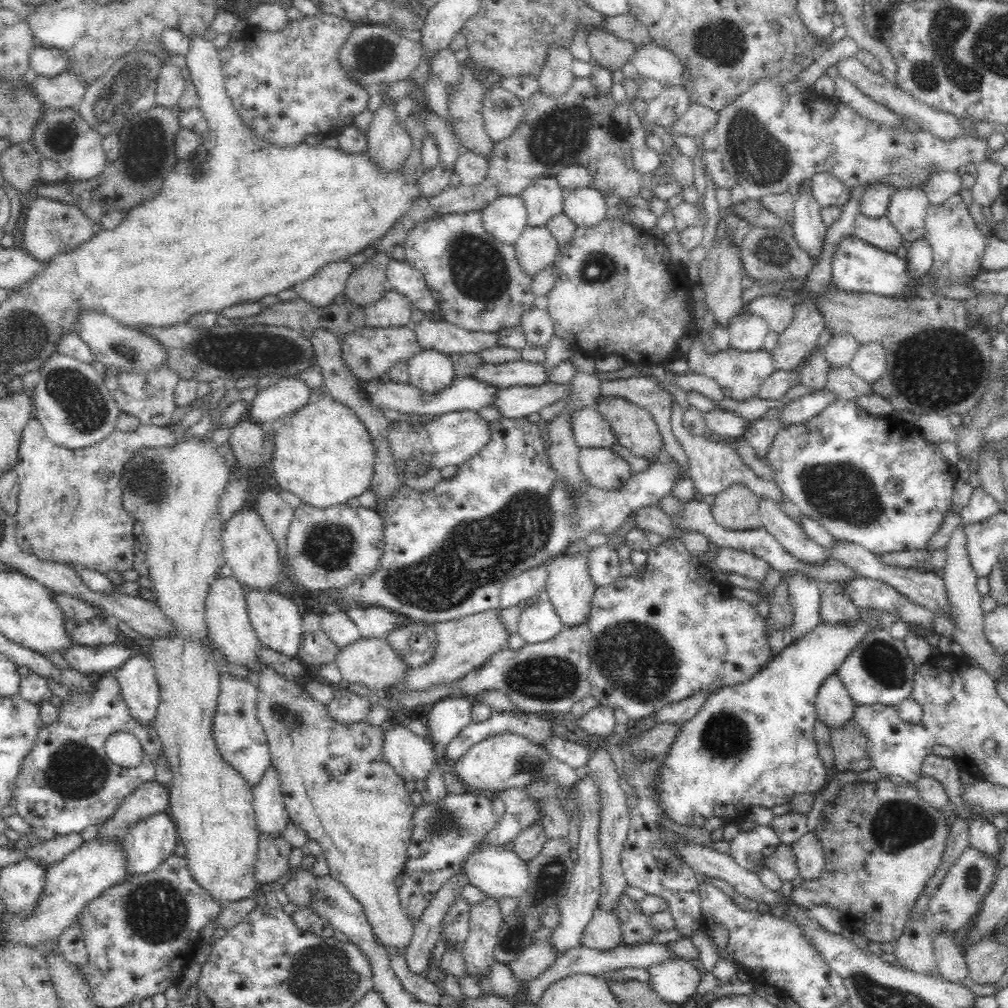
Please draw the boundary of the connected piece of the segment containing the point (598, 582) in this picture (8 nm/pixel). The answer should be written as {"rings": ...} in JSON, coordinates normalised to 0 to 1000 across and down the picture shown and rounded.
{"rings":[[[602,539],[583,544],[583,567],[591,583],[603,581],[615,572],[613,549]]]}

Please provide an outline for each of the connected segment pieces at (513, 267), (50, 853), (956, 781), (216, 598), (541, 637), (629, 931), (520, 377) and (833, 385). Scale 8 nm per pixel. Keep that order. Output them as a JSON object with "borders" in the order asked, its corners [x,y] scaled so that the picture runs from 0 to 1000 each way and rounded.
{"borders":[[[[477,209],[442,211],[429,215],[421,221],[415,219],[405,230],[399,242],[402,259],[416,268],[438,308],[437,315],[446,321],[468,329],[491,329],[516,321],[518,312],[530,305],[532,294],[527,291],[529,275],[522,272],[514,262],[509,243],[496,241],[480,227]]],[[[69,826],[52,833],[44,834],[42,837],[28,839],[20,844],[27,847],[28,852],[34,855],[44,854],[48,860],[56,855],[60,855],[84,836],[80,826]]],[[[923,747],[915,755],[914,763],[917,769],[933,775],[944,798],[952,804],[955,802],[954,777],[950,769],[953,762],[947,752],[937,752]]],[[[224,571],[212,574],[212,577],[208,579],[208,589],[204,591],[204,620],[208,627],[208,635],[215,639],[227,658],[224,666],[232,672],[254,676],[248,661],[256,655],[254,647],[258,640],[247,613],[244,591],[243,583],[235,577],[233,572]]],[[[546,596],[524,601],[516,611],[514,629],[522,638],[549,635],[559,620]]],[[[617,887],[611,908],[617,916],[617,937],[627,938],[632,934],[645,935],[645,932],[653,927],[653,923],[643,916],[645,908],[633,903],[633,896]]],[[[518,355],[496,361],[476,360],[467,370],[468,375],[494,386],[506,383],[536,383],[546,379],[539,360],[526,360]]],[[[833,363],[833,365],[821,367],[818,387],[822,387],[829,396],[849,396],[849,393],[866,391],[865,386],[864,381],[846,371],[842,363]]]]}

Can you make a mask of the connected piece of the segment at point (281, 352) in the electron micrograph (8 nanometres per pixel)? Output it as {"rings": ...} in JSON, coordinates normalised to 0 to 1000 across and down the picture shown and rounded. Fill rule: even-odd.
{"rings":[[[185,319],[178,322],[161,324],[143,323],[139,328],[153,334],[167,350],[165,363],[179,376],[192,377],[194,380],[209,380],[215,375],[235,377],[244,374],[268,374],[269,380],[274,373],[293,374],[304,365],[313,353],[309,336],[296,328],[283,323],[216,321],[210,325],[196,326]]]}

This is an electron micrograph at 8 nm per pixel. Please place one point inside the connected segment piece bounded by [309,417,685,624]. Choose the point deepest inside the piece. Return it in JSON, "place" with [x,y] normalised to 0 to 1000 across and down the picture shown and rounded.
{"place":[444,546]}

